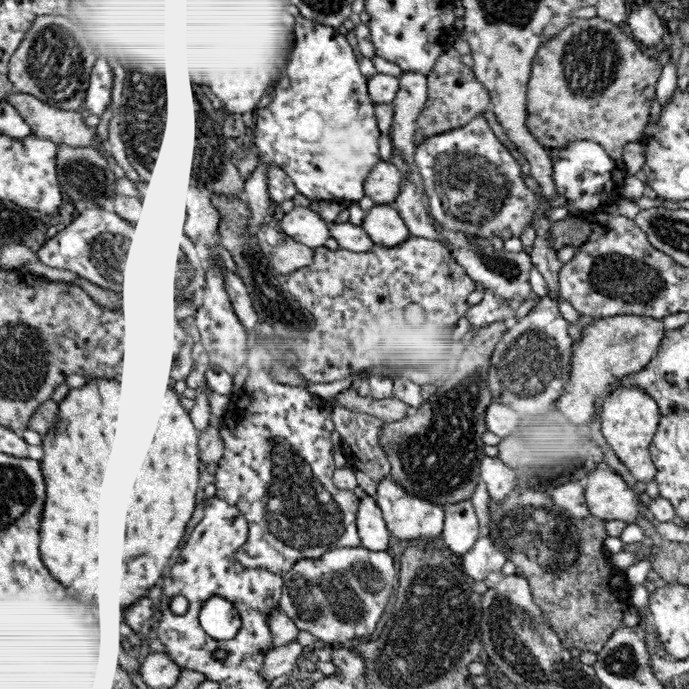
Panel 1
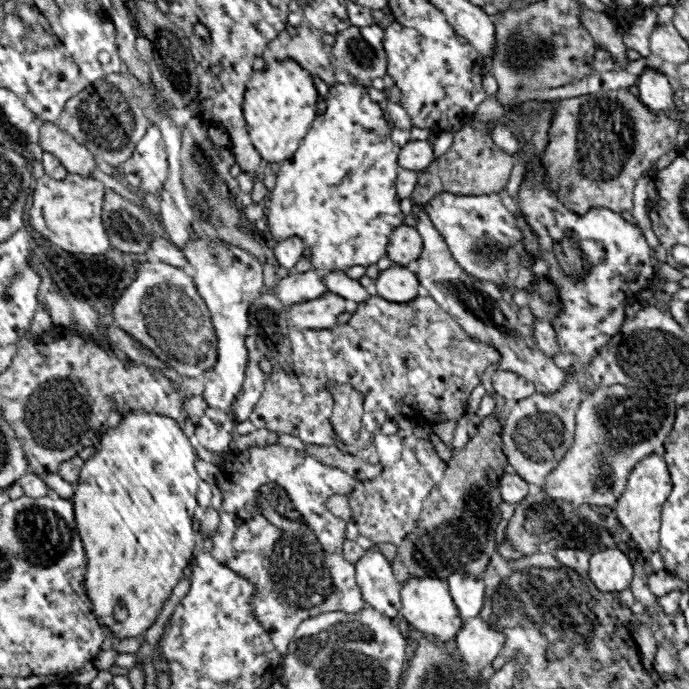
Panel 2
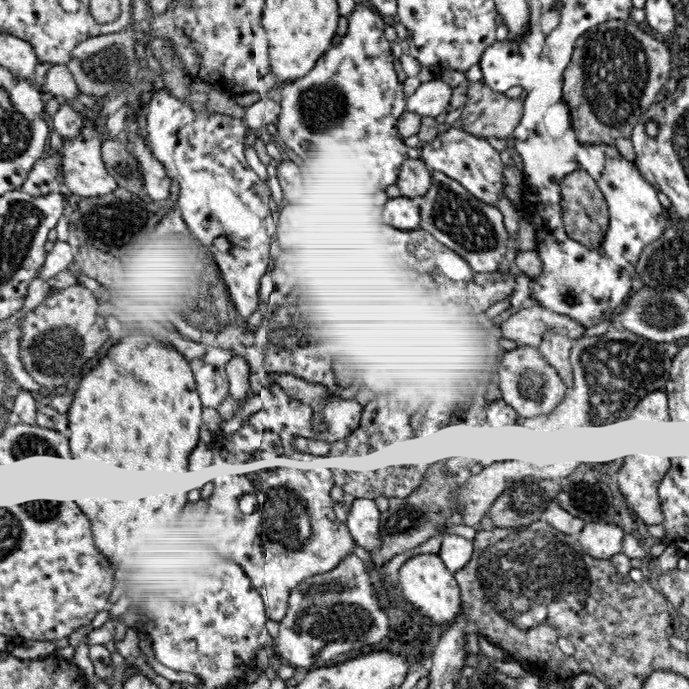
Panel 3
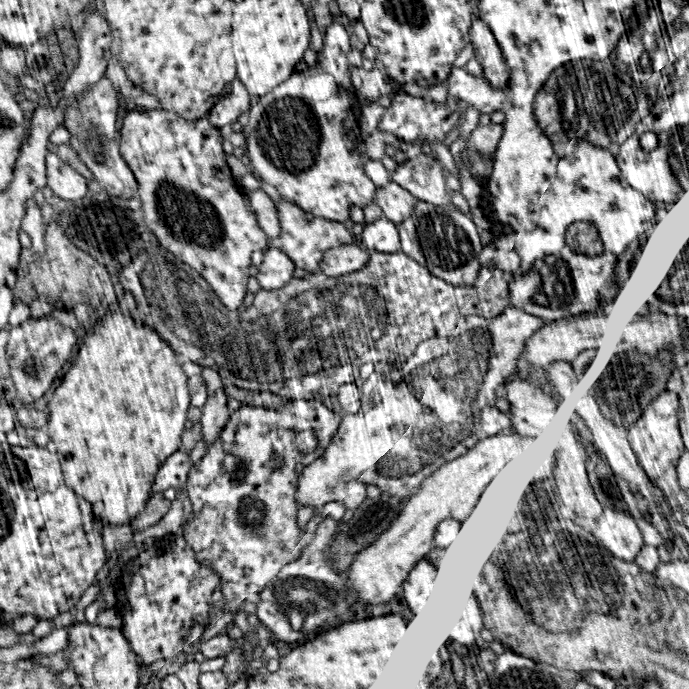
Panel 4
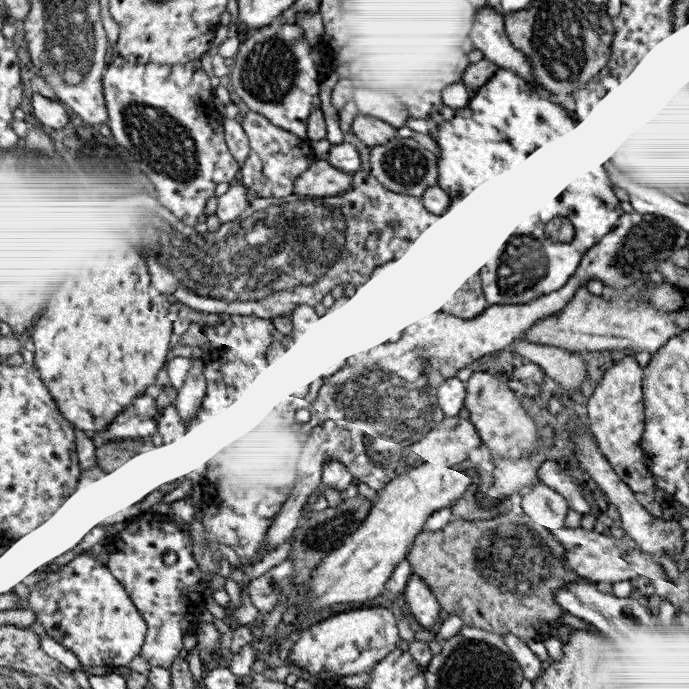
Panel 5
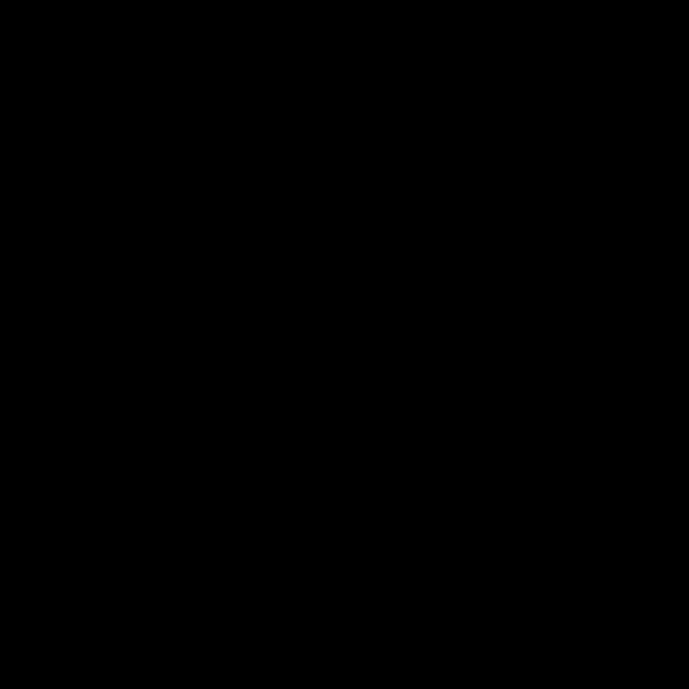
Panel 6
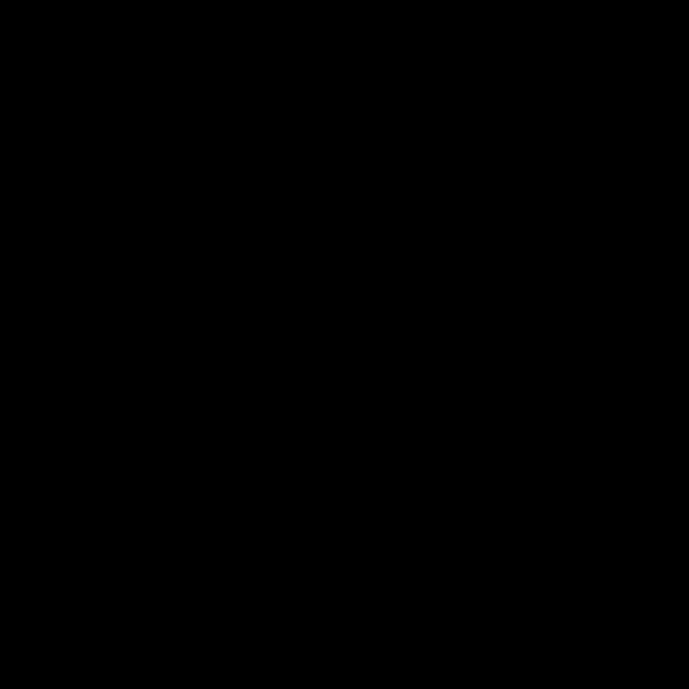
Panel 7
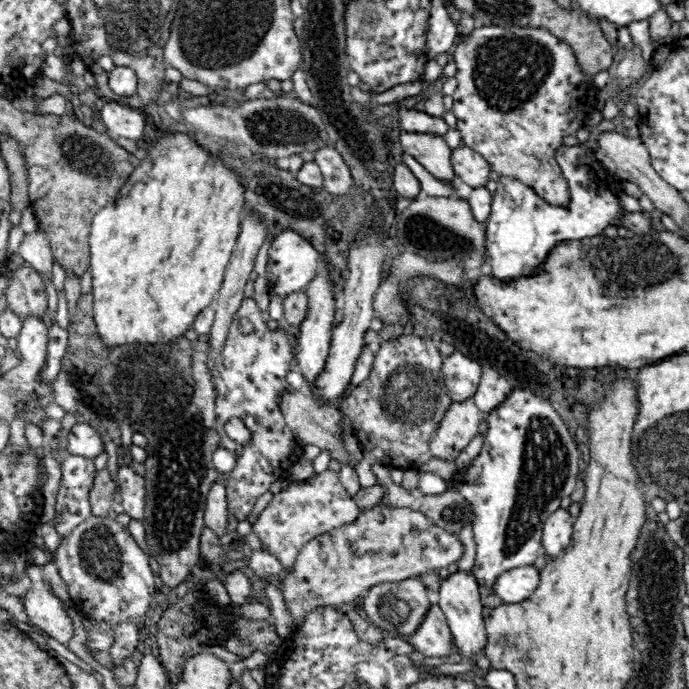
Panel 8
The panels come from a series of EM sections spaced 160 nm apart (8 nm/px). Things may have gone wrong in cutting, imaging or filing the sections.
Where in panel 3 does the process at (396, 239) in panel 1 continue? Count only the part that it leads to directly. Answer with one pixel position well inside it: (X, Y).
(400, 212)

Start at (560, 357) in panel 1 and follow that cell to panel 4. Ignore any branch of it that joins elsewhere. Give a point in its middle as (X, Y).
(533, 413)

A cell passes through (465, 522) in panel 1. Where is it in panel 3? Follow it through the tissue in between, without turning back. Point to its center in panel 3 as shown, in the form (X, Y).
(454, 551)

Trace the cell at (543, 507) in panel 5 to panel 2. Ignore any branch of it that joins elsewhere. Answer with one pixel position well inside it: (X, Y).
(612, 571)

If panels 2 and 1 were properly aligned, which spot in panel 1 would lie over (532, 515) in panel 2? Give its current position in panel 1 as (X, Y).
(513, 443)

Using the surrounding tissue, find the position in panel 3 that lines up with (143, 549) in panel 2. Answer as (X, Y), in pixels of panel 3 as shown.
(143, 523)

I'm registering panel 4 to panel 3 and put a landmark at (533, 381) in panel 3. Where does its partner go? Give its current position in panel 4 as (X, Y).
(536, 392)

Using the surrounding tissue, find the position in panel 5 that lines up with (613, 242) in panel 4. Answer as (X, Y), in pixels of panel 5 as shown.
(593, 234)

